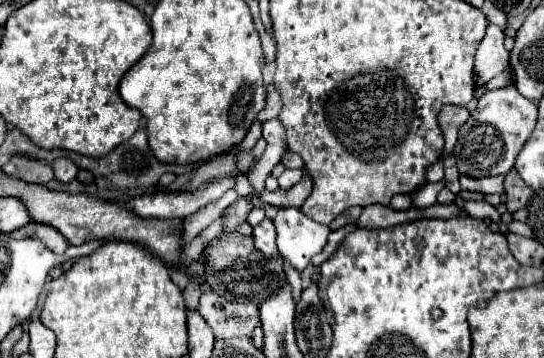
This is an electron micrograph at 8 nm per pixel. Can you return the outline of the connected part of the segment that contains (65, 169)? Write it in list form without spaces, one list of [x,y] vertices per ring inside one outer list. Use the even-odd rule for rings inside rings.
[[[58,158],[52,164],[52,168],[54,168],[54,178],[60,180],[60,182],[66,182],[66,184],[72,182],[76,178],[76,174],[78,174],[78,166],[68,158]]]

